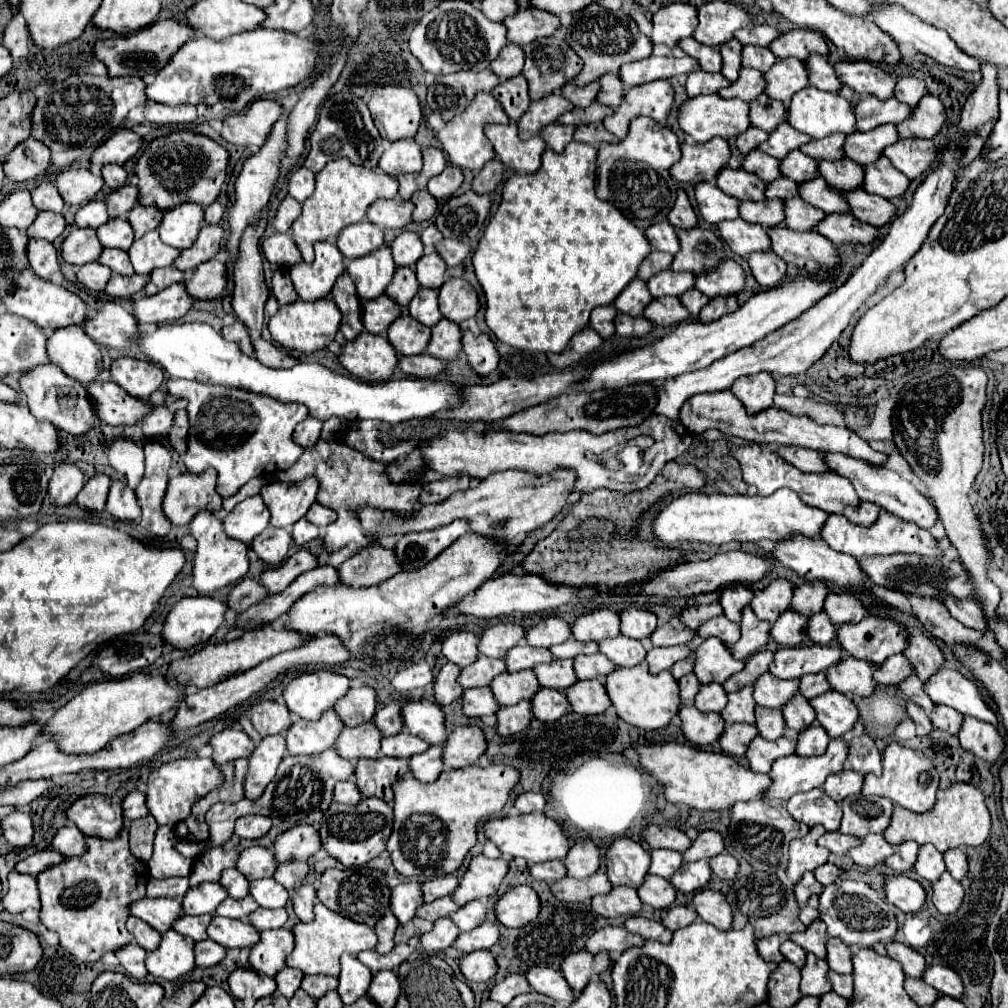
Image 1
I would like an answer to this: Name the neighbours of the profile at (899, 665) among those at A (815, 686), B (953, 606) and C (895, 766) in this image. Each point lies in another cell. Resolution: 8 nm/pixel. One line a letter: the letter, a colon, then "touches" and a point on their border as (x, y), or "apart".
A: apart
B: apart
C: apart

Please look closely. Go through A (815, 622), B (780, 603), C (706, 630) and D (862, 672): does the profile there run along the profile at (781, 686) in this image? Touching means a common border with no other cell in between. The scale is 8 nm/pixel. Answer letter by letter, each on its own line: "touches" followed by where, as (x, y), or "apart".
A: apart
B: apart
C: apart
D: apart

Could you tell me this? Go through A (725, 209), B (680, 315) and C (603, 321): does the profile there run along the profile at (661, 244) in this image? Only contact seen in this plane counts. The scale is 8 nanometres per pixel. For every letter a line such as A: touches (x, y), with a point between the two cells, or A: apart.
A: apart
B: apart
C: apart

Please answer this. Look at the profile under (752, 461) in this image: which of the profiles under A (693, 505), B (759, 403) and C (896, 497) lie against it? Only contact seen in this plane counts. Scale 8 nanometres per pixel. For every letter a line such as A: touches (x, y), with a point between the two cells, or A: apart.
A: touches (799, 498)
B: apart
C: touches (854, 489)

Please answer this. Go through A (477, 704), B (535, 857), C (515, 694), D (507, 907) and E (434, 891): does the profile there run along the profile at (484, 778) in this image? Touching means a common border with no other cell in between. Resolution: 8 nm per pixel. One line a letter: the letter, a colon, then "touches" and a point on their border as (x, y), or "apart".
A: apart
B: touches (489, 819)
C: apart
D: apart
E: touches (437, 877)

